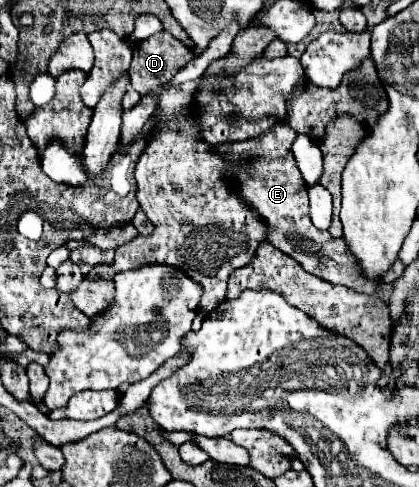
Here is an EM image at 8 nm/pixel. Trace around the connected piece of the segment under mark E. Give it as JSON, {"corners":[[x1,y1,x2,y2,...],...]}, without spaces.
{"corners":[[278,124,268,134,262,134,260,138,218,144,216,148,226,158,232,158,232,160,240,160,246,156,254,160,254,166,248,172,238,170,234,180,244,202,248,202,264,220,268,220,270,244,274,244,278,250,282,250,284,254,300,262,300,266,306,272,326,282,346,286,362,294,374,294,374,290,378,288,378,282,364,282,364,278,360,278,360,270,356,270,356,262,352,262,352,254,348,254,344,240,332,238,328,230,318,230,310,220,308,186,298,170,298,164,292,152,292,144,296,136,298,134,288,124]]}

